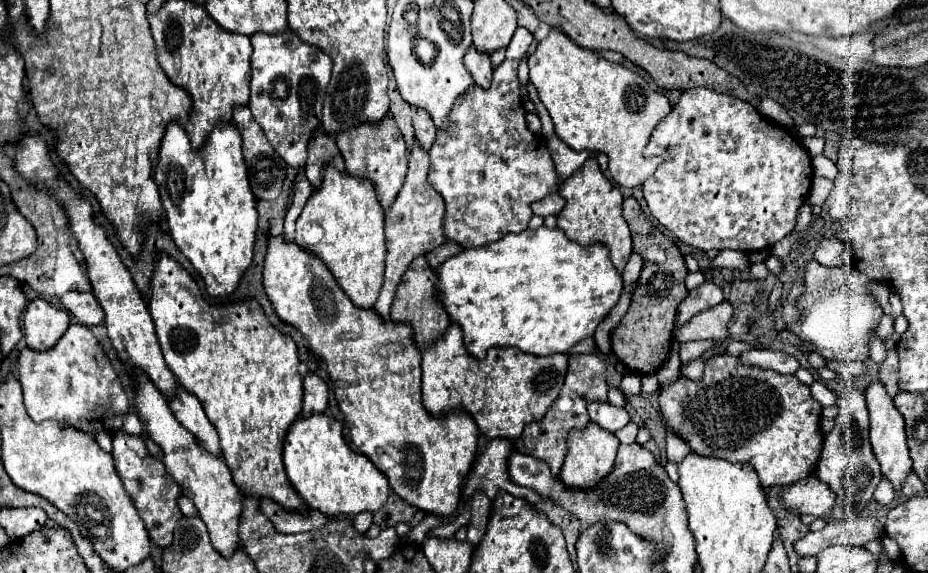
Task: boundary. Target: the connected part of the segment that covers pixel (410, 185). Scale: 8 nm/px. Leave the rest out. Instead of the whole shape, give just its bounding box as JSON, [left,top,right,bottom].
[376,142,444,318]

